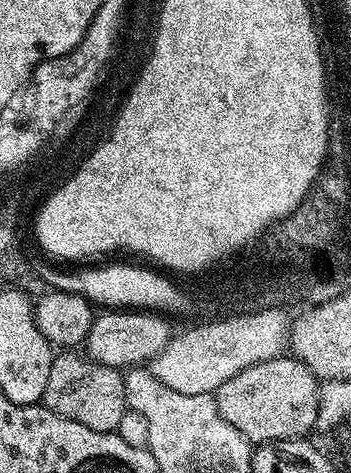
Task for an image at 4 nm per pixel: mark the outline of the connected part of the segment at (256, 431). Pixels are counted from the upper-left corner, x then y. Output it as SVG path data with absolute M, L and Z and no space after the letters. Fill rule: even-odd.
M281 355L238 371L234 379L226 379L226 383L216 389L214 396L218 415L222 415L230 427L238 427L246 440L275 443L304 439L309 436L308 432L315 430L320 386L310 367L291 355Z

